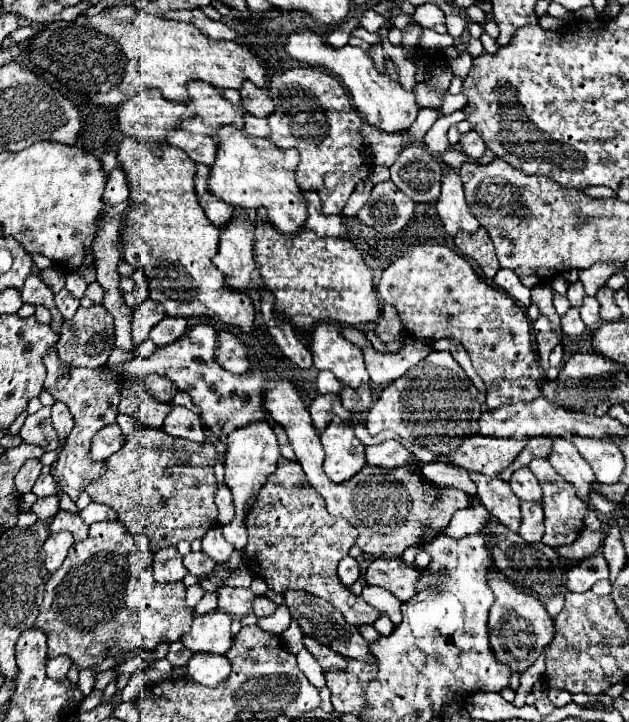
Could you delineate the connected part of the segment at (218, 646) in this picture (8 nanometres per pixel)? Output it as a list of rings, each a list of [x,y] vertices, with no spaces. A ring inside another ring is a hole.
[[[222,610],[196,616],[192,622],[192,628],[180,638],[180,642],[192,654],[198,654],[198,652],[226,654],[228,648],[232,646],[230,622],[232,622],[230,616],[222,614]]]

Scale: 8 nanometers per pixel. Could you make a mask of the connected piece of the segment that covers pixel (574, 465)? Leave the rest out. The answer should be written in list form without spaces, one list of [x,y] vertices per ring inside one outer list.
[[[554,438],[552,450],[548,454],[548,462],[556,468],[556,472],[560,476],[564,476],[568,482],[574,484],[576,494],[584,500],[588,500],[588,494],[594,490],[594,472],[588,466],[588,462],[578,454],[578,450],[574,448],[572,442],[568,442],[566,438]]]

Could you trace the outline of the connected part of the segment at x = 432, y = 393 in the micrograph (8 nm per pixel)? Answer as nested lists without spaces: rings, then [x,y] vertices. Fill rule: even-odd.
[[[432,350],[420,366],[382,390],[374,406],[366,412],[366,428],[370,434],[394,430],[402,438],[426,446],[432,454],[446,456],[452,454],[466,436],[478,434],[478,418],[482,414],[478,396],[478,388],[466,378],[466,372],[454,356],[450,352]]]

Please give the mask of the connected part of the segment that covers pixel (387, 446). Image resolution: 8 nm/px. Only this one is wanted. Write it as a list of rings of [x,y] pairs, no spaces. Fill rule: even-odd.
[[[386,440],[380,446],[366,446],[366,464],[382,466],[382,468],[396,468],[406,462],[414,462],[412,454],[396,440]]]

